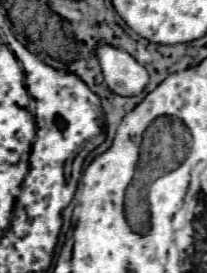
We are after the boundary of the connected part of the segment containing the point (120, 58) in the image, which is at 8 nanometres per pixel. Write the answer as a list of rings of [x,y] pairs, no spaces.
[[[98,45],[96,55],[102,65],[106,85],[116,95],[134,97],[146,89],[148,71],[126,51],[110,47],[110,45]]]

